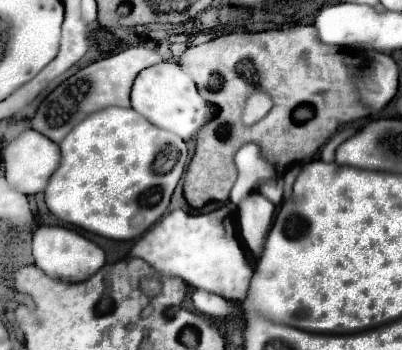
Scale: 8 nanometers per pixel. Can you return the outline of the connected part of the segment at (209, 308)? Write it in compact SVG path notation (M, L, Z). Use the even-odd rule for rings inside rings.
M192 289L192 303L200 313L204 313L208 317L226 317L234 311L230 301L226 301L220 295L202 291L202 289Z

